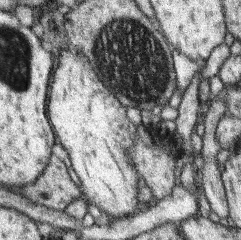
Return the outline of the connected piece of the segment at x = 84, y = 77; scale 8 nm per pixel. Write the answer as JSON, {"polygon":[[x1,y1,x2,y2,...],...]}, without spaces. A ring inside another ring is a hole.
{"polygon":[[71,47,61,49,61,52,57,53,59,53,57,60,60,63,58,69,55,69,54,81,51,81,47,114,61,145,69,153,73,171,79,176,82,196,89,204,96,205,102,212,109,213,115,219,131,216,139,205,137,200,139,176,133,161,130,161,129,152,137,139,136,126,127,119,125,107,115,98,113,91,99,80,97,71,83,53]]}

